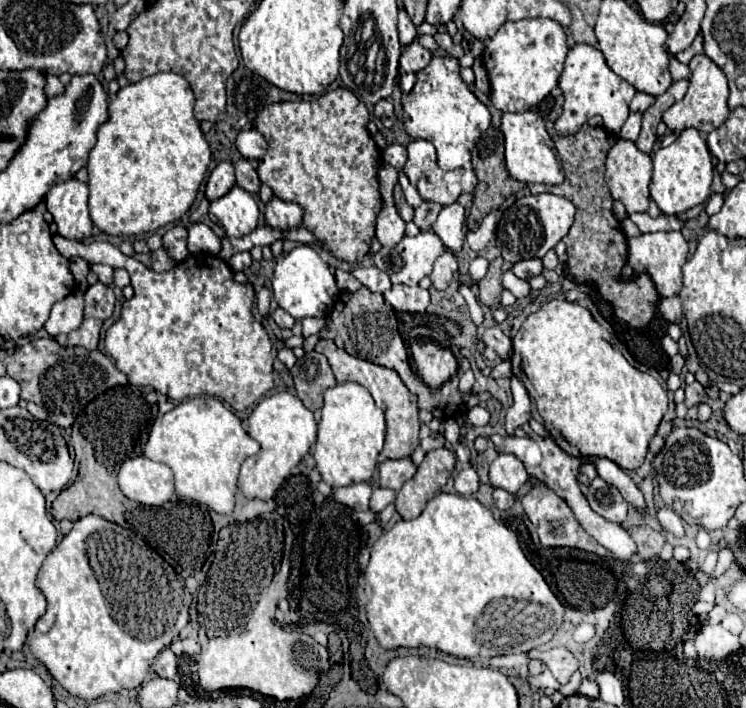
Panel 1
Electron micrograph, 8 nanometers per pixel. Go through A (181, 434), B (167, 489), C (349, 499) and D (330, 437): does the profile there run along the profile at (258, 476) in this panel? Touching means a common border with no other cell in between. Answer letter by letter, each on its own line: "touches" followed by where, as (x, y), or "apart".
A: touches (251, 455)
B: apart
C: apart
D: touches (317, 433)

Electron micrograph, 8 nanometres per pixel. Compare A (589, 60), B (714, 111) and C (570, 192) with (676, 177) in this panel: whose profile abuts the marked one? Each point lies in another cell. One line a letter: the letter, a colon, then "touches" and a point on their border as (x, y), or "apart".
A: apart
B: touches (691, 127)
C: apart

